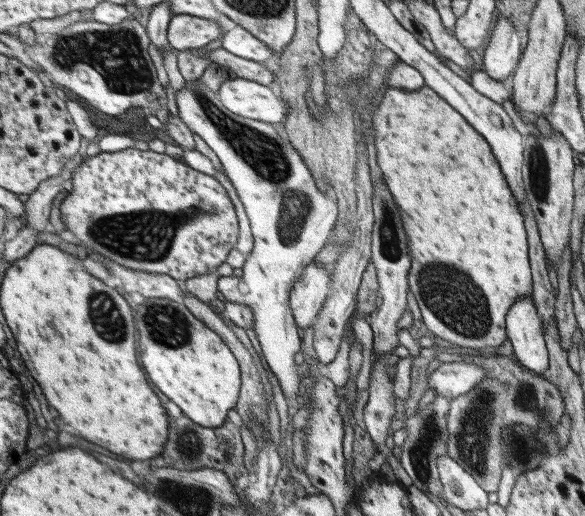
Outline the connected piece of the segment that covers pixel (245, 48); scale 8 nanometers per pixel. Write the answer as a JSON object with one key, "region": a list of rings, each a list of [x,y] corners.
{"region":[[[238,24],[222,34],[220,47],[234,56],[260,64],[273,55],[272,50]]]}

